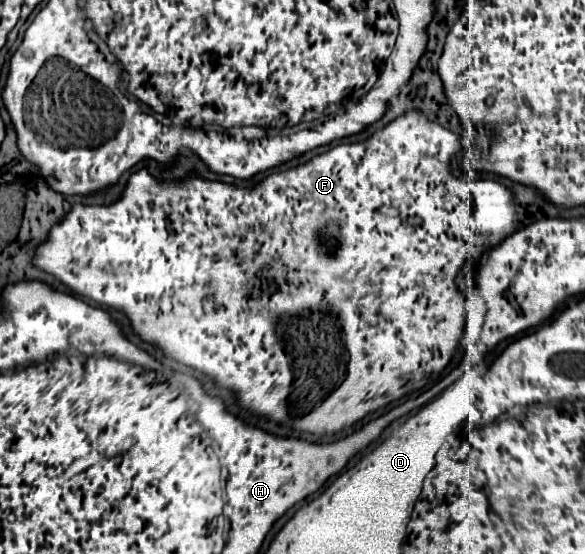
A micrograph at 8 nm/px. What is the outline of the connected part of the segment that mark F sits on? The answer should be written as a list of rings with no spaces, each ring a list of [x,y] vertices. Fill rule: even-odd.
[[[407,110],[387,126],[379,128],[367,140],[339,144],[291,170],[273,172],[253,188],[241,188],[237,184],[225,184],[219,180],[205,180],[195,172],[179,182],[163,182],[151,176],[149,168],[141,168],[139,172],[131,174],[121,198],[115,202],[97,206],[81,202],[73,204],[63,220],[59,220],[49,230],[47,238],[35,246],[31,264],[51,274],[65,288],[69,288],[71,294],[123,312],[129,318],[133,332],[141,340],[159,346],[167,358],[173,358],[179,364],[209,376],[217,388],[233,392],[243,410],[255,416],[263,416],[279,426],[291,428],[293,432],[333,436],[363,420],[365,416],[403,398],[403,386],[417,370],[423,370],[425,376],[431,376],[435,372],[441,374],[449,366],[465,338],[469,320],[469,308],[465,304],[467,298],[455,280],[461,278],[463,266],[467,262],[477,264],[481,260],[481,252],[489,252],[515,232],[515,196],[507,186],[495,180],[465,180],[451,174],[451,160],[461,150],[463,134],[435,124],[423,110]],[[183,188],[191,188],[191,196]],[[165,216],[171,221],[171,231],[165,226]],[[272,285],[279,286],[275,294],[269,292],[268,287]]]

